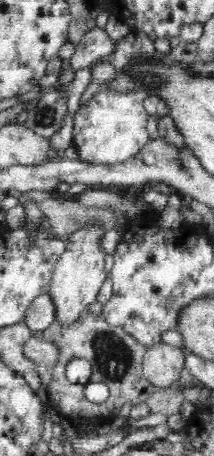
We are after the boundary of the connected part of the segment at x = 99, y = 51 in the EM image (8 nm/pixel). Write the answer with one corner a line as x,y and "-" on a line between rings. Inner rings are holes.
95,27
83,36
79,45
76,45
75,52
69,58
69,67
73,71
85,69
93,65
95,61
105,57
111,50
113,50
113,47
107,34

